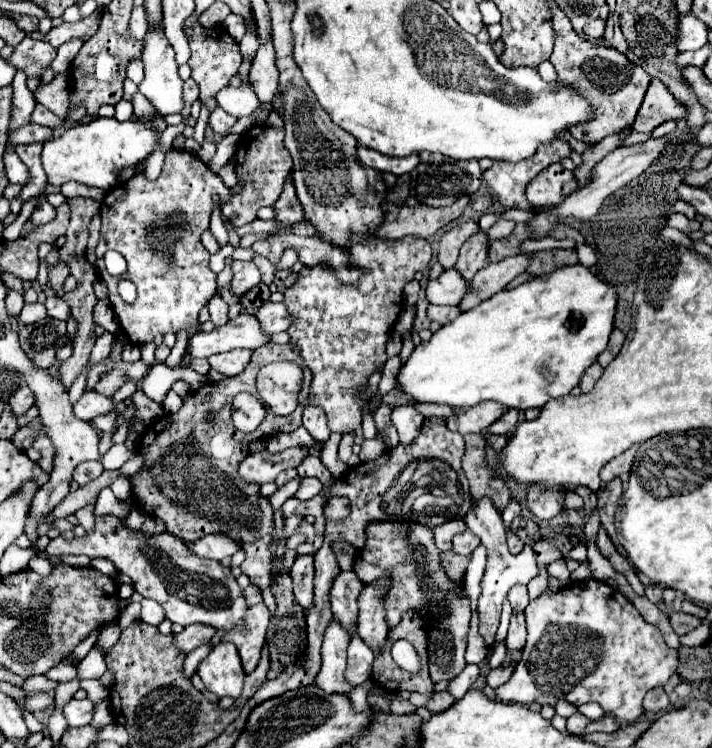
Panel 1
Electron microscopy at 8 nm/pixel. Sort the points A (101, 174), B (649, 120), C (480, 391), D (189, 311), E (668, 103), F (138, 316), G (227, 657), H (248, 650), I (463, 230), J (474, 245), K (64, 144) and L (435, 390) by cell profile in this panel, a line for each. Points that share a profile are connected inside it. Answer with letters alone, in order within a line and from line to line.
A K
B E
C L
D F
G
H
I
J

